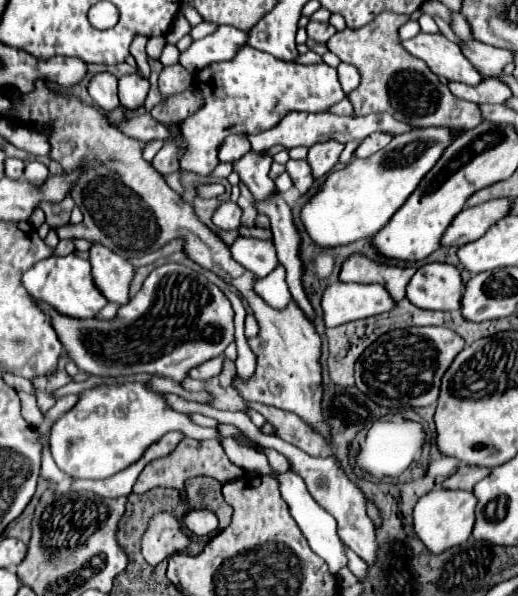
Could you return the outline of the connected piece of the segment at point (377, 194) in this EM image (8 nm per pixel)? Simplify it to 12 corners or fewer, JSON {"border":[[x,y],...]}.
{"border":[[416,128],[332,170],[300,210],[310,240],[374,236],[450,142]]}

